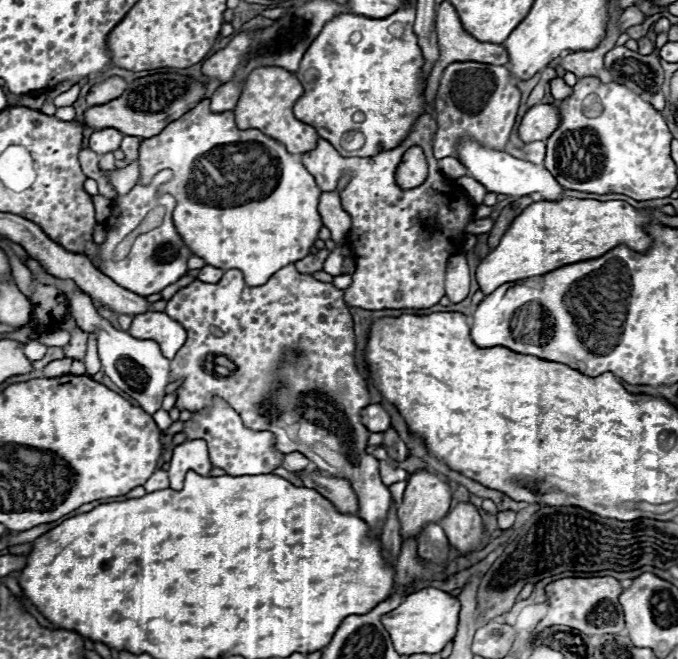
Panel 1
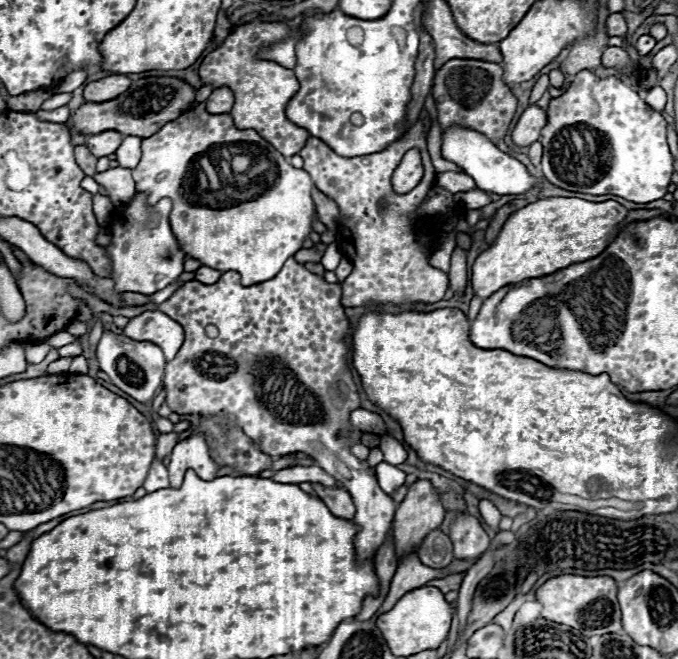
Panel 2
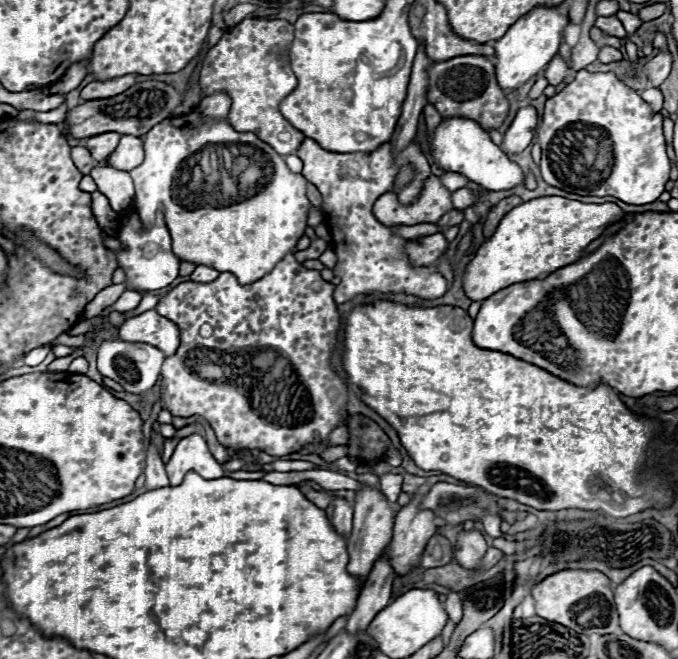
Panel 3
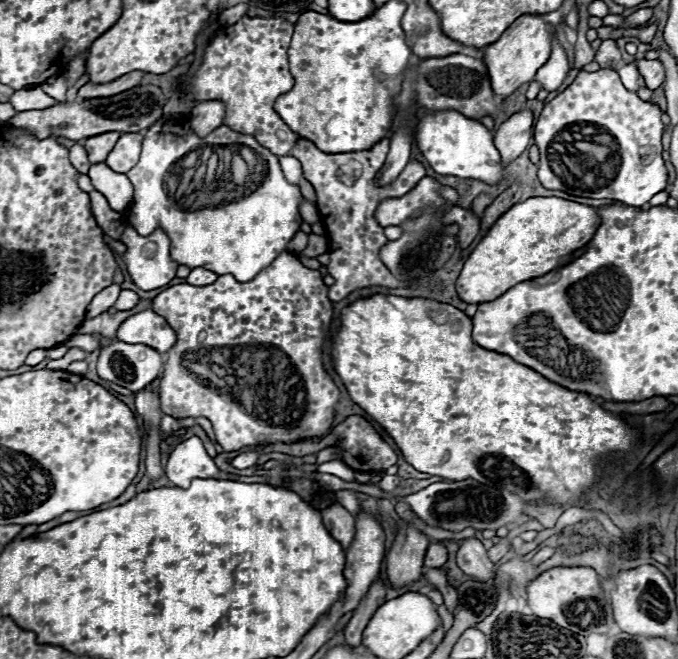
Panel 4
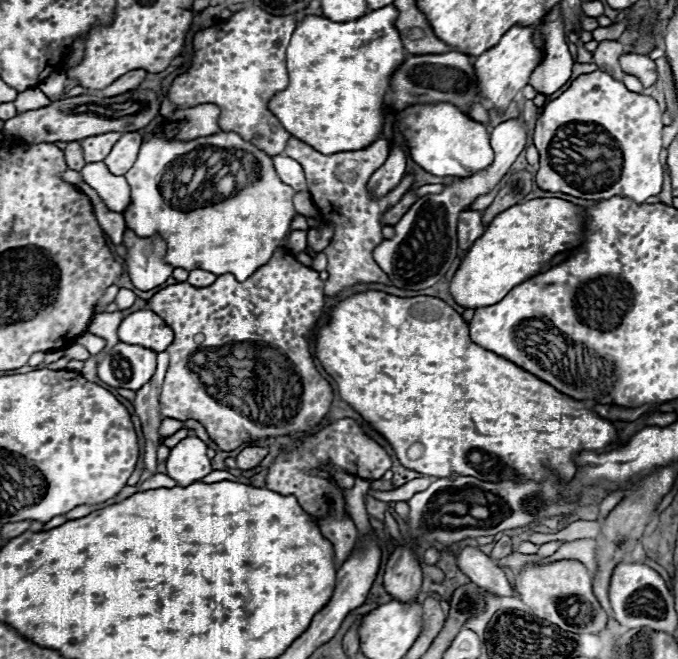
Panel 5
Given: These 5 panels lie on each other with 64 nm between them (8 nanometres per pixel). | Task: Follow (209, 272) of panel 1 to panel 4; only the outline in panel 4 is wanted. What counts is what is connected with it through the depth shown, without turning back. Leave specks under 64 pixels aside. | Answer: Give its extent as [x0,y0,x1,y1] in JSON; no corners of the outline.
[186,268,218,286]

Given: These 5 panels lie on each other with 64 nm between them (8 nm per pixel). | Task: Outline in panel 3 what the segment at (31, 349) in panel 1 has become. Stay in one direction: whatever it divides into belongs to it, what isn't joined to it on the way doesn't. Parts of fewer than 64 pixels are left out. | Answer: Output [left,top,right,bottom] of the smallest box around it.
[24,346,52,366]

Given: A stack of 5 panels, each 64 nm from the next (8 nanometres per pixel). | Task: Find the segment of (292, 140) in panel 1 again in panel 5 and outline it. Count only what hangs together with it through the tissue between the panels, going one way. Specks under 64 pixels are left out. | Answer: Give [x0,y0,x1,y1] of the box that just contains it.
[168,8,298,156]

